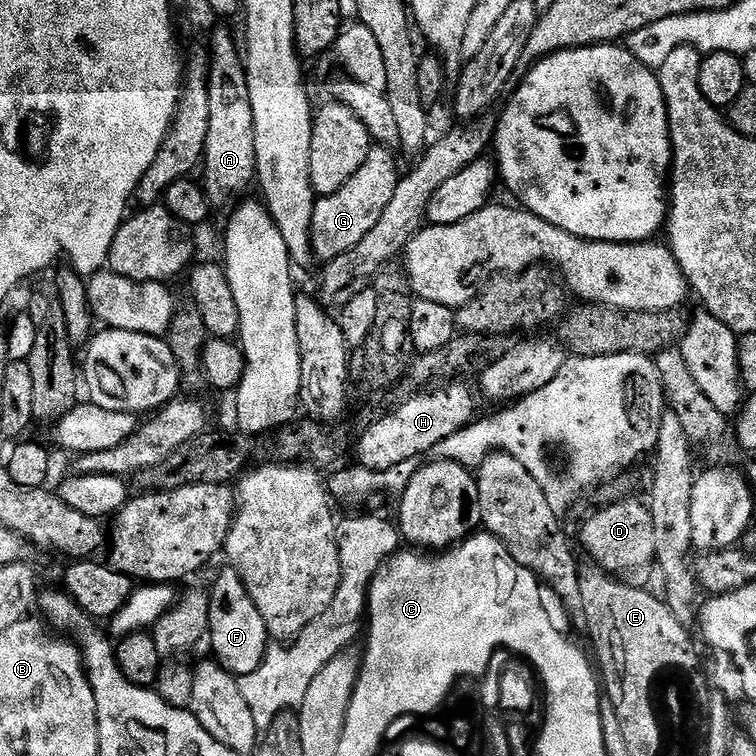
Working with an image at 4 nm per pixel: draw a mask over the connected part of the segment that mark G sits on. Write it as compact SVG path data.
M373 147L362 170L358 170L342 190L317 199L312 219L312 251L317 257L321 256L321 261L327 262L338 258L338 254L346 254L346 250L358 246L358 242L374 230L396 189L398 171L392 156L393 153L385 147Z

